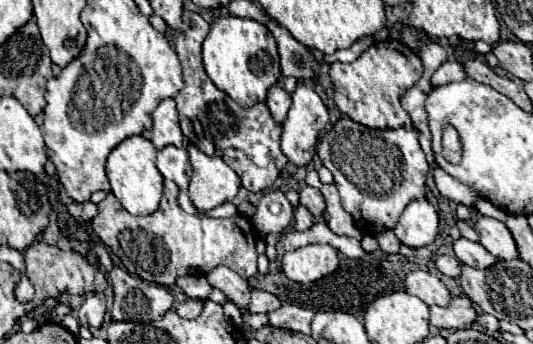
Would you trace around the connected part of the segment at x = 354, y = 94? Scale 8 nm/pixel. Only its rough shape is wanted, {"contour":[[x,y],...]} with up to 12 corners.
{"contour":[[399,39],[331,65],[339,111],[371,129],[413,127],[401,93],[423,75]]}

